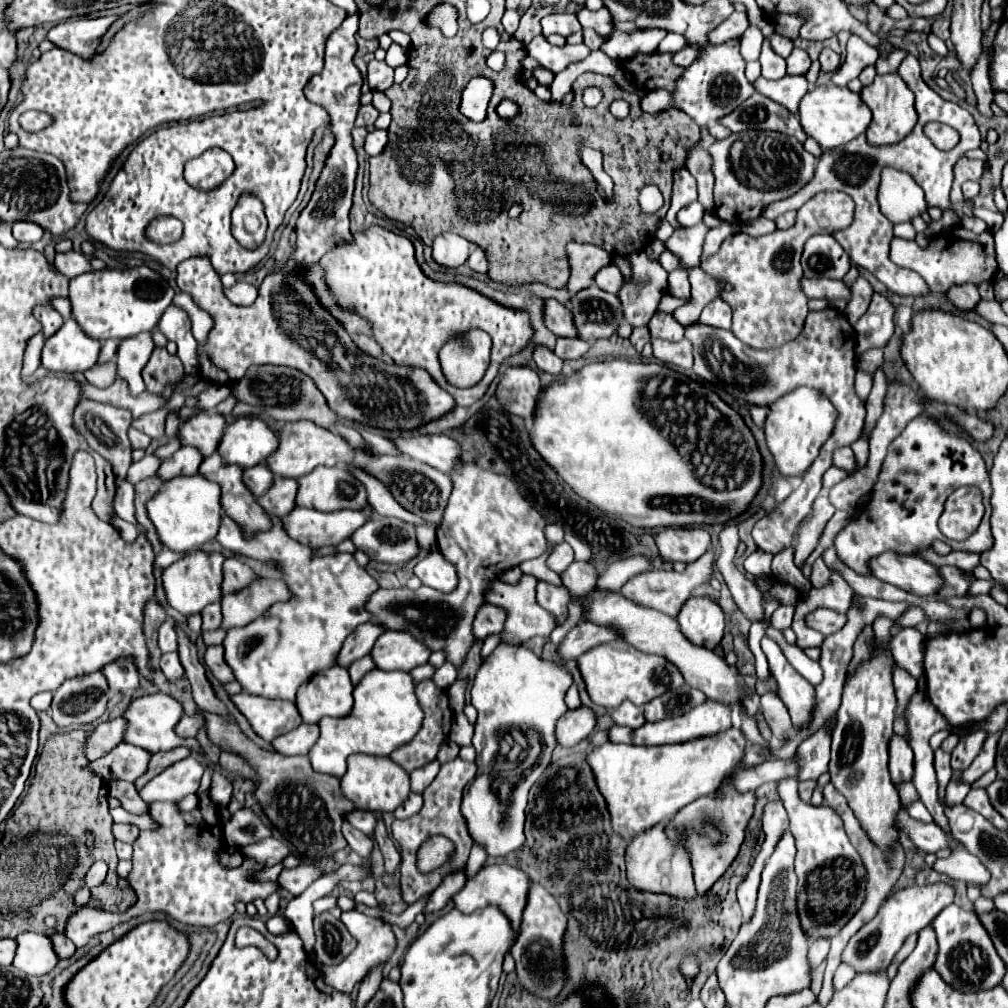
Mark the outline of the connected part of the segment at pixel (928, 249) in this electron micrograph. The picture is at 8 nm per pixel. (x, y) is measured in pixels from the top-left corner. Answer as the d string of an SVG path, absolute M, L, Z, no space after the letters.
M951 228L949 232L935 236L925 248L921 248L915 240L893 238L890 243L890 259L902 268L921 274L929 284L931 292L947 292L951 286L961 286L961 284L979 286L985 280L993 280L999 270L995 260L995 244L991 244L991 240L989 244L983 244L973 234L969 234L967 238L957 238L955 234L951 234L955 230L963 228Z

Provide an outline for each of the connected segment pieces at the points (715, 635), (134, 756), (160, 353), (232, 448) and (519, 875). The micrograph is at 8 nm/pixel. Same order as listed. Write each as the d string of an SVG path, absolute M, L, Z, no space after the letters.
M689 598L679 614L677 622L681 632L693 642L705 648L715 648L725 630L725 616L717 602L709 598Z
M123 742L123 744L117 744L105 756L91 760L87 768L89 772L93 772L93 776L99 776L105 782L109 782L111 778L133 782L137 776L141 776L141 772L145 772L145 764L149 762L149 756L151 754L145 752L143 748Z
M155 348L149 362L143 368L143 380L149 392L163 398L171 396L169 384L181 380L185 374L183 364L177 356L171 356L165 348Z
M243 416L225 428L217 446L217 454L229 464L251 468L261 464L265 456L273 452L273 448L277 448L275 432L269 430L263 420Z
M493 864L493 866L483 866L481 872L471 876L465 886L453 896L453 904L459 912L471 914L473 910L487 908L487 906L497 906L505 916L509 916L511 928L517 930L521 924L521 912L527 904L527 890L529 890L529 876L509 864Z

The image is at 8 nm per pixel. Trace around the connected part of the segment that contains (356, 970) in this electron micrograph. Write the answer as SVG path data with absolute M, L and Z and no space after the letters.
M347 910L341 914L341 920L343 924L347 926L347 930L357 938L357 948L337 966L323 966L321 972L323 972L323 978L327 984L331 984L333 988L341 988L343 992L351 992L353 986L357 982L361 982L361 978L379 962L387 962L389 956L393 954L395 950L395 936L393 936L393 930L387 922L379 920L379 918L371 918L371 916L365 916L357 910Z

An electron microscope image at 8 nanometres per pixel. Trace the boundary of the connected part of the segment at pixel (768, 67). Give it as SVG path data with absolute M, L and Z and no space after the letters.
M767 40L763 42L763 50L761 50L761 56L759 56L759 62L763 66L763 76L765 78L773 78L773 80L781 78L785 74L785 70L787 70L785 60L771 50Z

